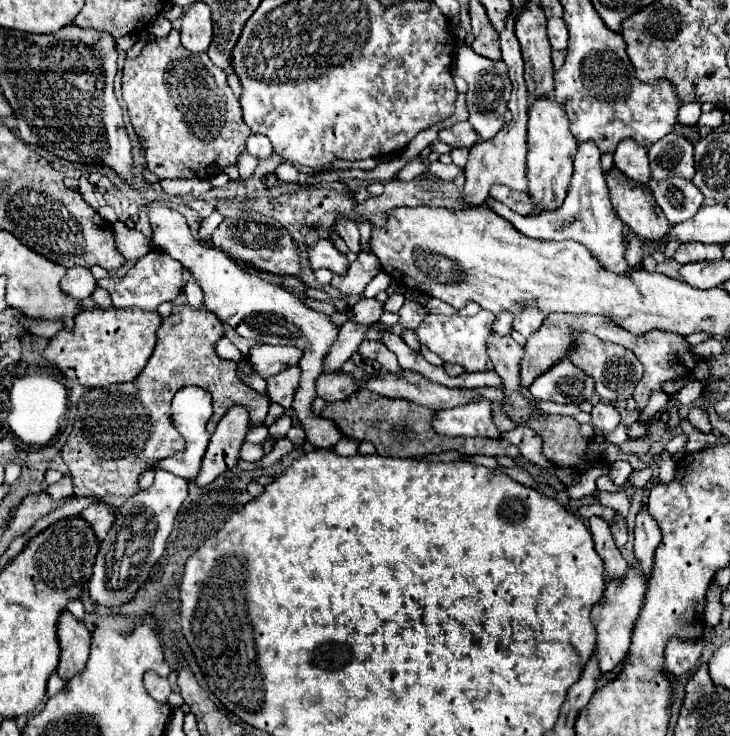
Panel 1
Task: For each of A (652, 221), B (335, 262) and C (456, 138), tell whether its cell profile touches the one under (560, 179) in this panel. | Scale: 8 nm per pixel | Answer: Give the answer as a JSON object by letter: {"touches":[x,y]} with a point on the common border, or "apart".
{"A":"apart","B":"apart","C":"apart"}

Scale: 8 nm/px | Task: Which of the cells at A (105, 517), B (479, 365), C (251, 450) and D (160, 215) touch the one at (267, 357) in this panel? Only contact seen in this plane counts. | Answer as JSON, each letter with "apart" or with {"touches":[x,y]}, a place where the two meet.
{"A":"apart","B":"apart","C":"apart","D":{"touches":[284,345]}}

